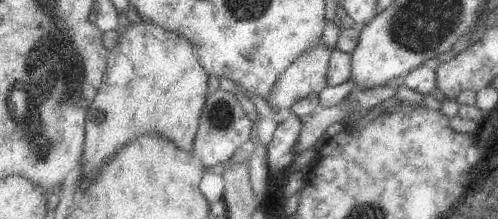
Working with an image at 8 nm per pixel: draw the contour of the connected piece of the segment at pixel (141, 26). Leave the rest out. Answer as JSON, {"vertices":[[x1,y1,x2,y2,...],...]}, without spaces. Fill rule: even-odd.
{"vertices":[[141,19,139,22,129,22,121,32,118,34,118,40,114,48,111,48,106,55,106,68,102,82,99,84,98,90,96,91,94,100,91,100,90,106,87,108,87,113,84,119,84,142,82,147,82,154,80,159,80,166,77,168,83,169,84,181,80,185,81,191,88,186,88,182,94,179,94,172,98,171,99,167,102,167,104,163,114,153,122,147,123,144,129,143,132,139,138,138,143,133,154,132,156,135,166,137,178,146,183,151,191,151,192,139,194,138,195,132,198,128,198,119,200,118,207,93,207,80,208,75,203,71,200,66,199,60,189,43,189,40,181,34,175,33,174,31,167,31,165,28,155,25,150,21]]}

